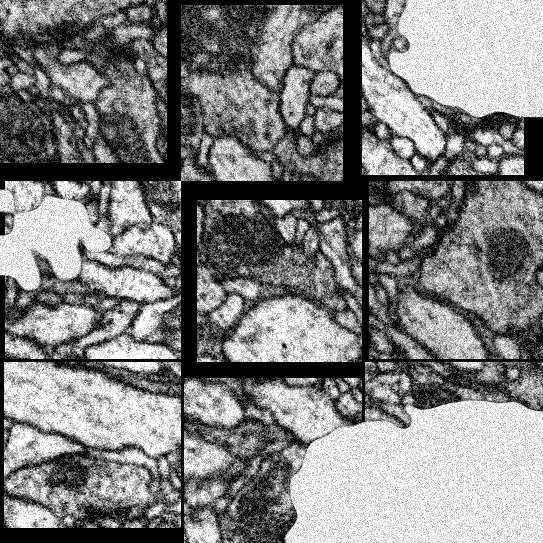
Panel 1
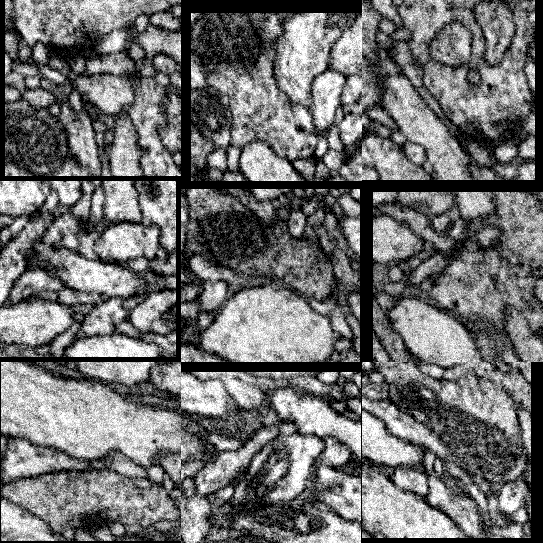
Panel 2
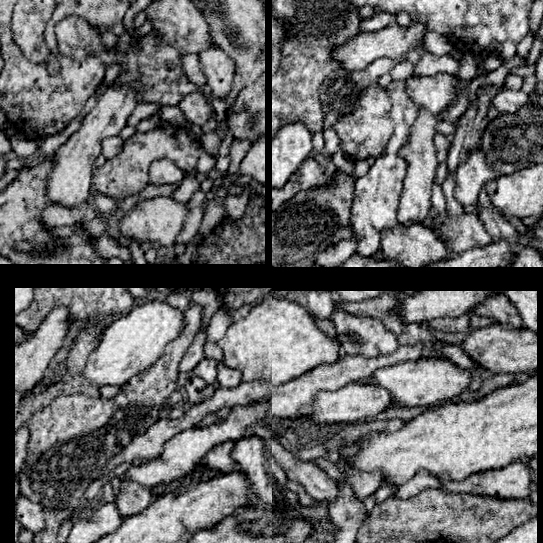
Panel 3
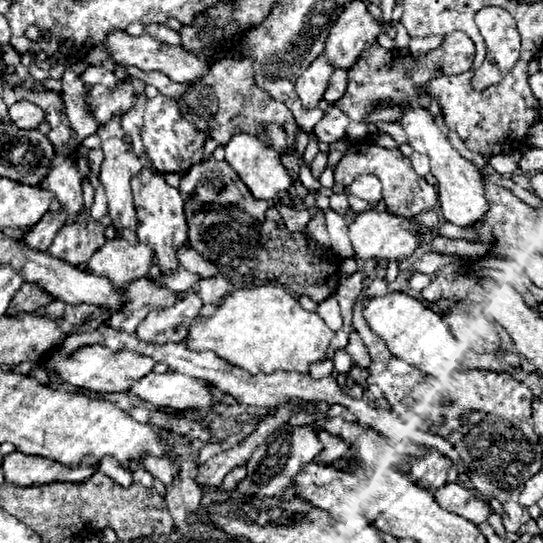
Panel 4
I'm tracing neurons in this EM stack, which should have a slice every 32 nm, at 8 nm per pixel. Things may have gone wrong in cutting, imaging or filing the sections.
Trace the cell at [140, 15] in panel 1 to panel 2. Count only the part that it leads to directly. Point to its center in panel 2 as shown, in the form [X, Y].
[163, 20]

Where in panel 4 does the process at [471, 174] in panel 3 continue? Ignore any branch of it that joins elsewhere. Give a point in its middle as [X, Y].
[64, 180]

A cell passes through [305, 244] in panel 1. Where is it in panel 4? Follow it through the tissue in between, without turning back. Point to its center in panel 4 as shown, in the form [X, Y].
[297, 221]

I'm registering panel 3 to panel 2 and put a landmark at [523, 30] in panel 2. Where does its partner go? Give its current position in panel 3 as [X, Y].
[4, 24]

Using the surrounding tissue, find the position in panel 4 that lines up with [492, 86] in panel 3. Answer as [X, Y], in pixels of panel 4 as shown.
[45, 98]

